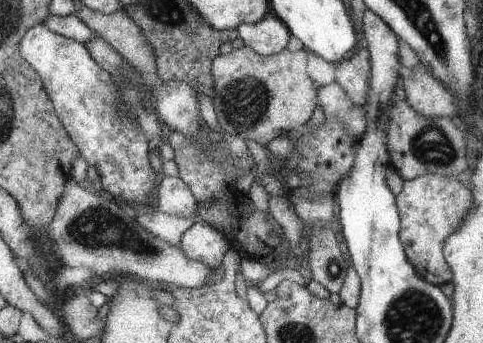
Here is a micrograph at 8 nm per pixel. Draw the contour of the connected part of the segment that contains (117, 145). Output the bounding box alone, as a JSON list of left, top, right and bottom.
[19,24,155,202]

